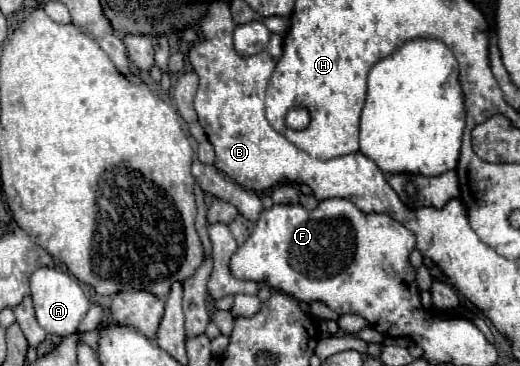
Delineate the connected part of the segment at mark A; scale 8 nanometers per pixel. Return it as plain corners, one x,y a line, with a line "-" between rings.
40,267
30,277
30,289
32,289
32,301
36,309
36,319
46,333
54,333
60,337
68,337
78,331
80,321
84,319
84,313
90,307
90,301
86,299
84,291
80,289
78,281
70,277
66,271

